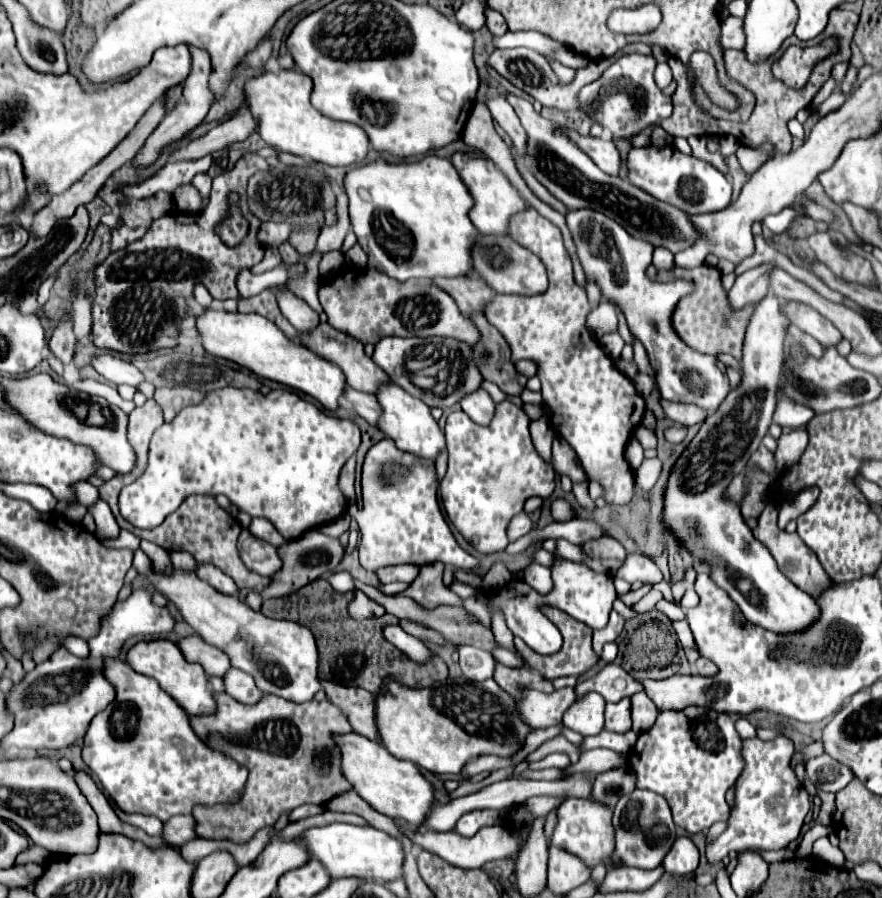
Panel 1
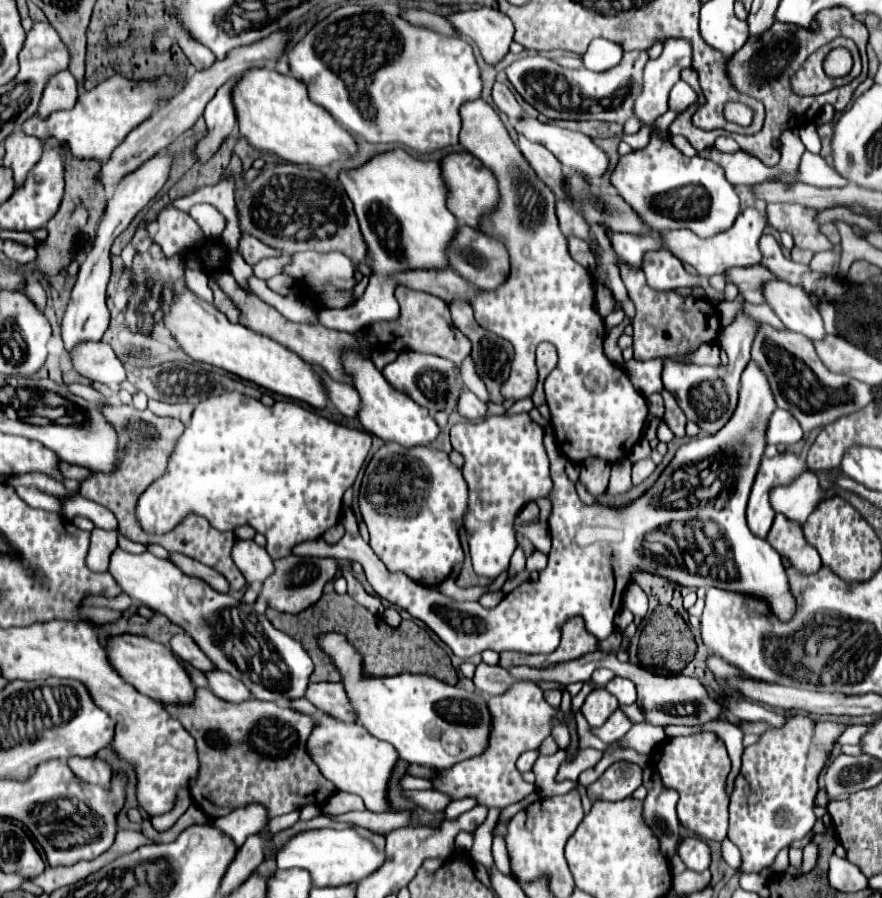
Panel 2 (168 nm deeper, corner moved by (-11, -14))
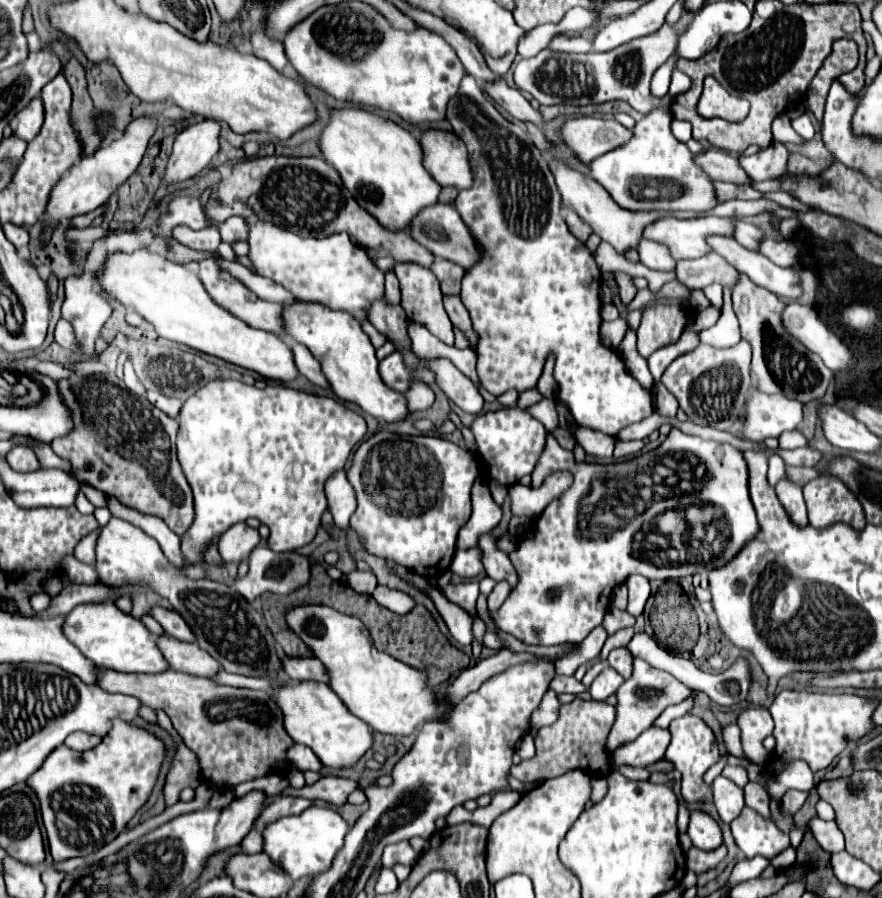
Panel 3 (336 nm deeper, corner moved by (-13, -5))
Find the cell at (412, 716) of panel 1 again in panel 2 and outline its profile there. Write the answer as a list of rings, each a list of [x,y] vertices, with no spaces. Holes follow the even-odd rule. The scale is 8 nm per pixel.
[[[338,632],[320,634],[318,646],[336,662],[336,670],[342,674],[342,684],[358,722],[376,738],[390,742],[406,762],[424,764],[428,768],[448,768],[486,748],[492,718],[482,694],[466,692],[420,674],[366,678],[362,674],[362,654],[358,654],[358,650],[354,650]]]

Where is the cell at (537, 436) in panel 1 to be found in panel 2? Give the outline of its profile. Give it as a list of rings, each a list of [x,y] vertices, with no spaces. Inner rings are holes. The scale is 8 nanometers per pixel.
[[[750,362],[748,368],[742,374],[742,388],[740,388],[740,400],[738,400],[738,408],[734,412],[734,416],[730,418],[730,422],[714,436],[706,436],[700,440],[690,440],[688,444],[682,444],[678,448],[678,452],[674,454],[672,462],[666,466],[666,470],[658,476],[658,480],[646,490],[646,494],[642,494],[640,498],[632,500],[626,506],[614,508],[614,506],[604,506],[600,502],[586,506],[584,502],[580,502],[574,484],[568,480],[564,466],[566,466],[566,454],[562,454],[562,450],[558,450],[558,442],[552,434],[544,436],[544,446],[550,458],[550,472],[552,472],[552,492],[550,492],[550,504],[552,504],[552,512],[548,518],[548,526],[550,526],[550,538],[552,538],[552,548],[548,554],[548,564],[544,570],[538,572],[538,580],[526,580],[524,584],[516,586],[510,594],[506,594],[496,607],[487,609],[483,608],[479,602],[466,602],[466,612],[450,612],[450,614],[438,614],[437,608],[449,607],[451,599],[440,594],[439,592],[422,586],[422,584],[408,578],[406,574],[400,572],[390,572],[386,570],[386,566],[376,558],[376,554],[372,552],[372,548],[362,540],[360,532],[358,532],[358,524],[356,524],[356,516],[352,512],[350,506],[342,504],[342,518],[340,524],[344,526],[344,536],[338,544],[328,546],[328,544],[320,537],[316,540],[306,541],[298,544],[294,548],[294,554],[298,556],[310,557],[329,557],[338,558],[338,560],[350,560],[350,562],[360,562],[364,568],[364,574],[368,578],[368,582],[372,584],[372,588],[376,590],[376,594],[384,600],[396,605],[406,612],[410,612],[412,616],[416,616],[418,620],[422,620],[428,628],[432,628],[438,638],[462,660],[480,654],[482,650],[494,650],[494,652],[504,652],[504,650],[518,650],[518,652],[526,652],[526,654],[550,654],[558,648],[558,642],[561,640],[562,622],[566,622],[566,618],[574,618],[580,616],[584,620],[586,630],[590,630],[590,634],[594,634],[596,638],[604,640],[614,632],[614,616],[620,610],[620,596],[622,590],[632,582],[634,572],[650,572],[656,576],[662,576],[666,580],[672,580],[680,586],[690,586],[690,588],[704,588],[704,586],[716,586],[722,590],[732,590],[732,592],[742,592],[742,594],[752,594],[756,598],[764,598],[770,602],[772,612],[780,618],[780,620],[790,620],[794,616],[796,604],[794,604],[794,596],[790,594],[788,588],[788,578],[780,560],[780,554],[762,538],[754,536],[746,524],[746,504],[748,504],[748,494],[754,482],[754,476],[758,472],[764,448],[766,448],[766,426],[768,426],[768,418],[770,414],[776,410],[770,386],[766,376],[762,374],[762,370]],[[688,520],[700,520],[700,522],[708,522],[712,520],[718,528],[720,534],[714,534],[716,538],[696,538],[696,546],[692,546],[692,554],[688,554],[682,562],[678,562],[680,566],[668,564],[668,560],[658,560],[658,556],[654,552],[650,552],[648,548],[642,548],[642,540],[648,532],[656,530],[658,526],[668,526],[670,522],[688,522]],[[728,550],[726,562],[724,566],[716,566],[718,558],[724,556],[724,552]],[[696,566],[716,566],[714,574],[690,574],[690,570],[694,570]]]

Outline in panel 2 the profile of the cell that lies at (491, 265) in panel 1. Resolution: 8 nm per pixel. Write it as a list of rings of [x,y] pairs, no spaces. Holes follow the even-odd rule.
[[[470,226],[458,228],[454,242],[450,242],[450,250],[446,250],[446,256],[450,258],[450,268],[458,272],[462,278],[466,278],[478,290],[498,288],[510,272],[510,260],[508,260],[508,252],[504,244],[478,230],[470,230]]]

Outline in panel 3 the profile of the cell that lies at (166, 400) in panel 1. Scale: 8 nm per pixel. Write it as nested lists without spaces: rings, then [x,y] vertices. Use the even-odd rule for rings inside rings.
[[[148,391],[148,401],[150,401],[154,407],[162,409],[162,411],[164,411],[166,415],[170,415],[170,417],[178,417],[178,413],[180,413],[180,409],[182,409],[182,403],[184,403],[184,401],[180,401],[180,399],[172,399],[172,397],[160,395],[160,393],[156,393],[156,391]]]

